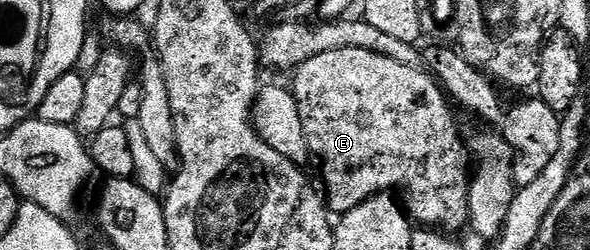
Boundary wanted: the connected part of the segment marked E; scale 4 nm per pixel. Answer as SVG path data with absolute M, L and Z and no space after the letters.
M332 49L332 53L320 53L320 57L312 57L312 61L304 61L304 65L300 65L293 72L292 90L300 109L301 120L304 121L304 133L308 137L311 156L323 163L322 179L326 182L324 191L328 196L328 206L335 216L341 217L348 214L374 195L397 192L396 189L399 187L400 190L406 191L407 197L410 198L408 211L415 224L425 225L430 229L445 229L450 233L458 233L462 226L465 228L469 224L469 193L472 180L470 163L472 163L472 156L464 139L462 141L461 137L458 136L458 119L454 116L453 109L450 108L452 103L442 84L434 78L433 74L427 73L425 70L422 72L422 70L421 66L400 65L400 61L392 61L392 57L387 55L368 53L368 49Z

